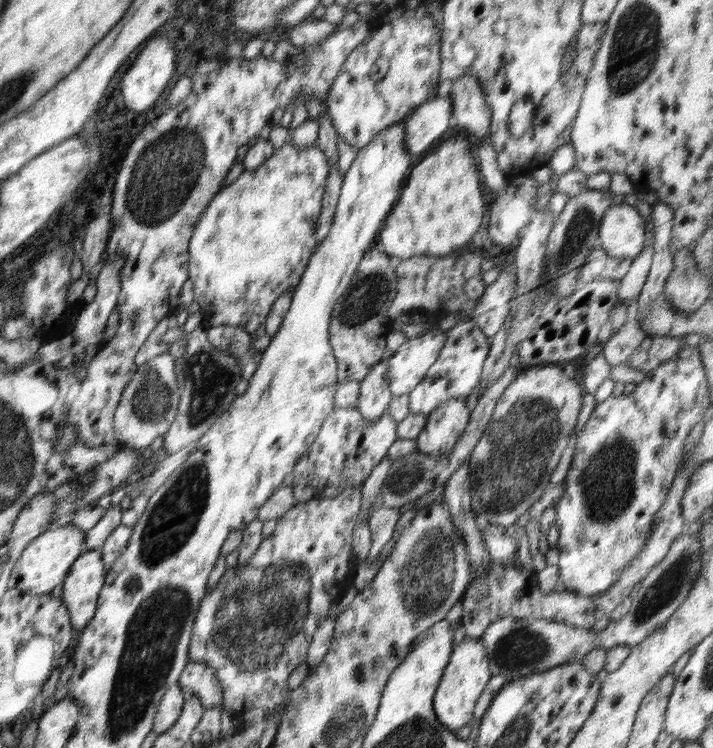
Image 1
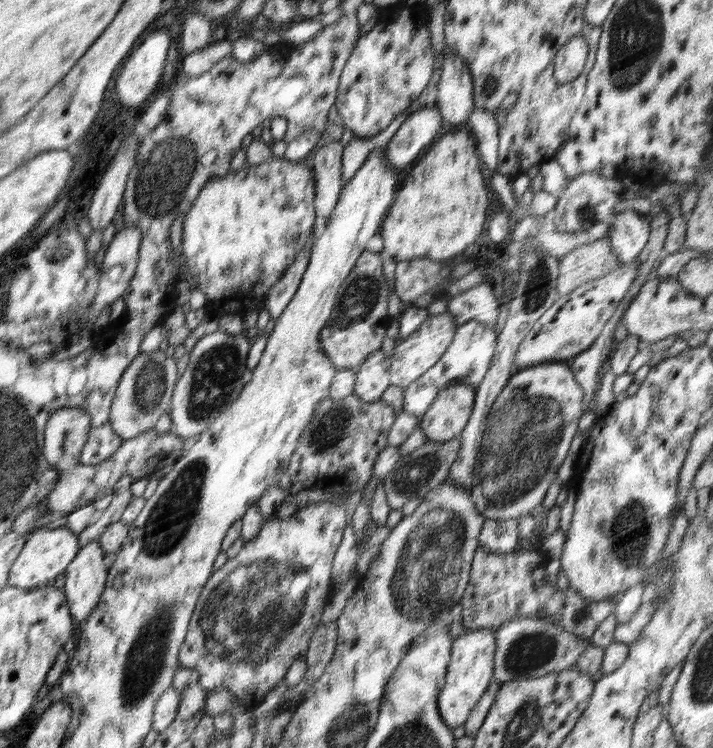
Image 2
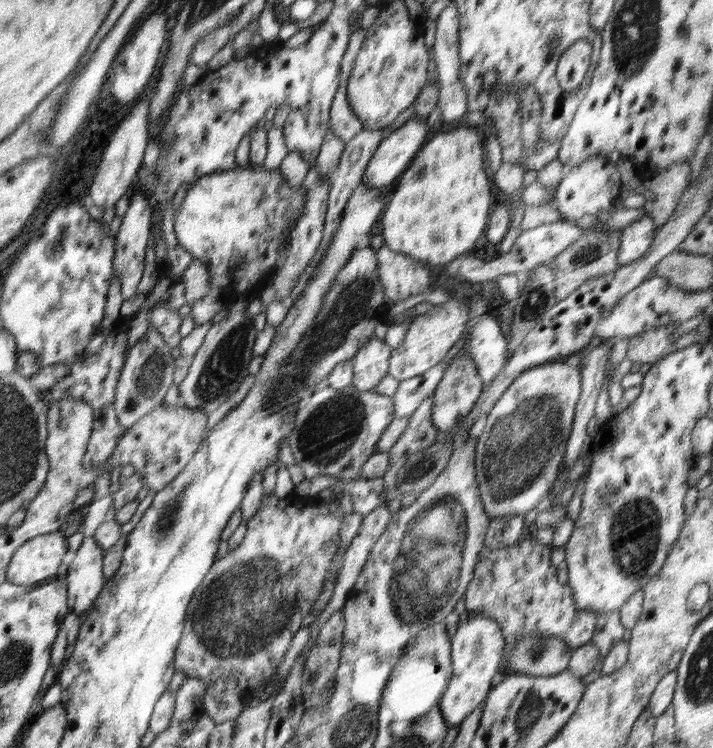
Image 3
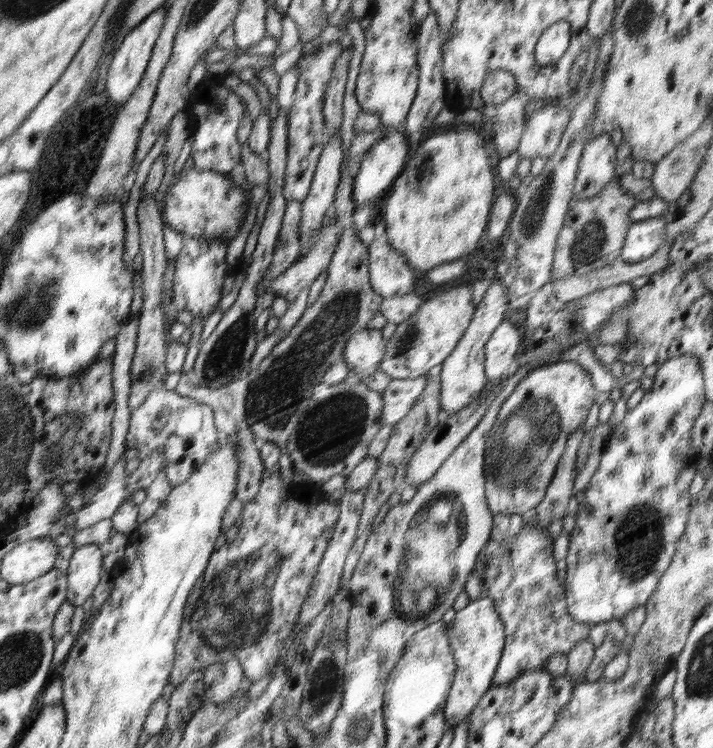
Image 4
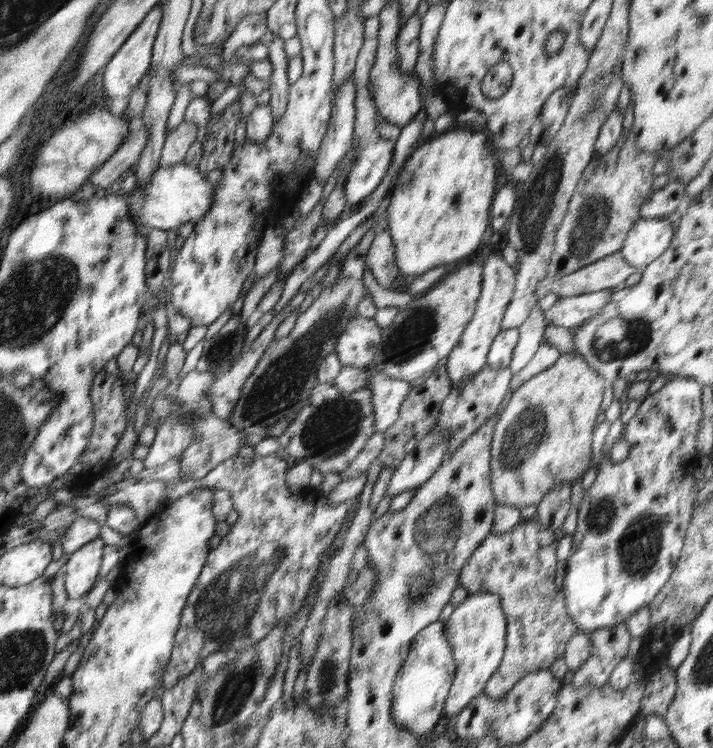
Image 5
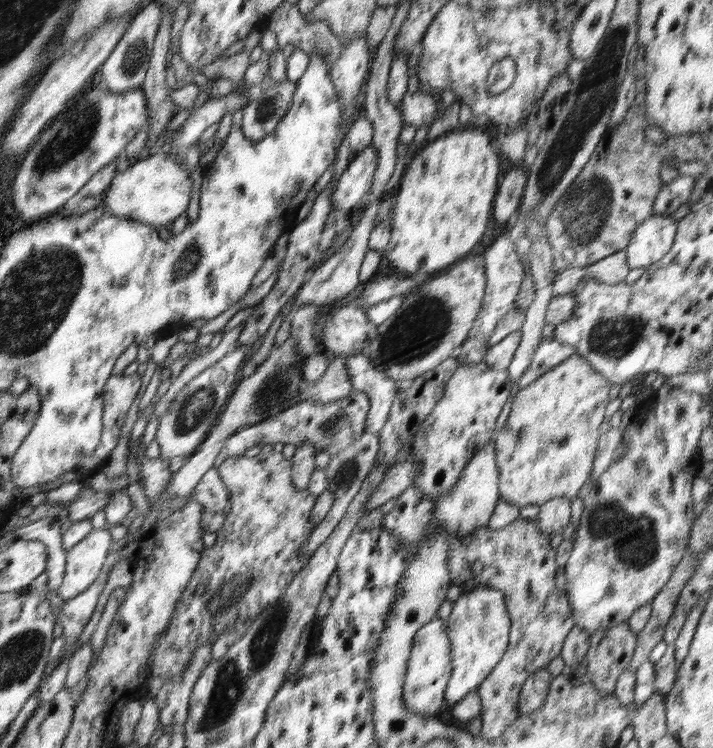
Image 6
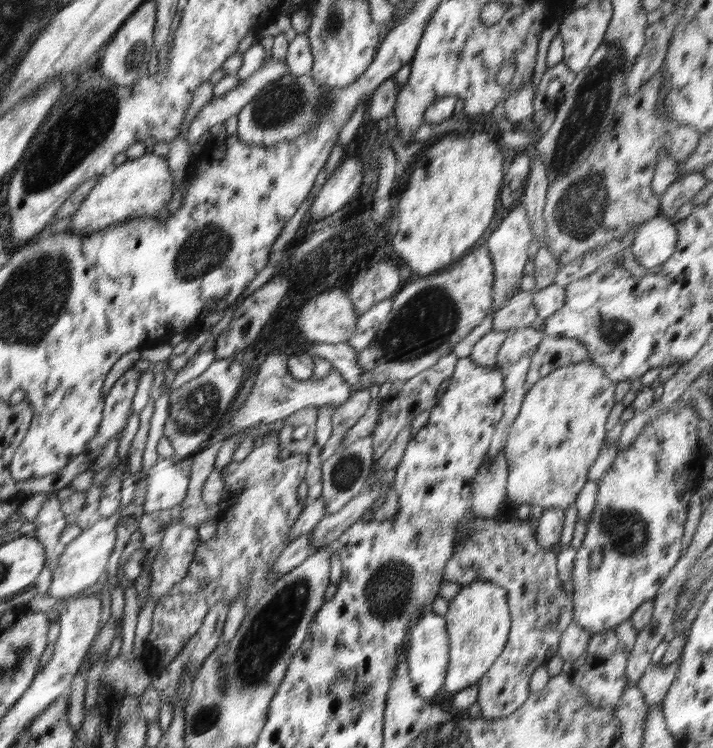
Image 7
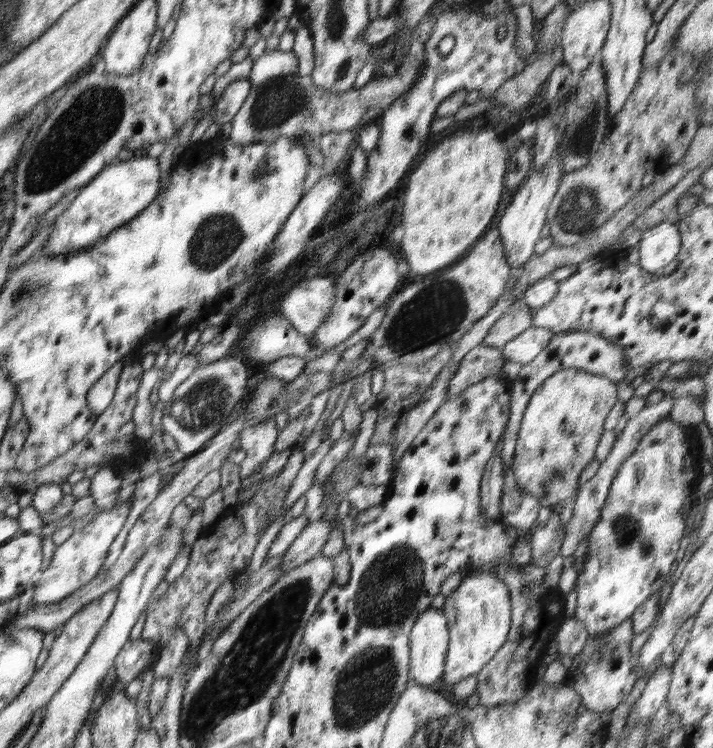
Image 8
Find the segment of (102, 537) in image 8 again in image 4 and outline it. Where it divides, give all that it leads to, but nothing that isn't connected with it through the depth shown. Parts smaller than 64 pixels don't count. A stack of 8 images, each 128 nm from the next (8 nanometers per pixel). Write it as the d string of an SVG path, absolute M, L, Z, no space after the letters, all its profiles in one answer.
M95 544L82 546L72 554L67 571L67 600L74 607L91 600L100 580L103 559L100 546Z

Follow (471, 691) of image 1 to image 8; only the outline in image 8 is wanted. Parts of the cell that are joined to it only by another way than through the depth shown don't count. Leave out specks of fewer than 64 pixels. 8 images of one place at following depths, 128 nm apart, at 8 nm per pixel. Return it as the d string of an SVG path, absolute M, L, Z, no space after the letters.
M490 570L468 573L450 595L445 596L441 611L447 618L449 645L444 667L444 680L456 685L473 674L478 674L504 646L511 625L510 591Z

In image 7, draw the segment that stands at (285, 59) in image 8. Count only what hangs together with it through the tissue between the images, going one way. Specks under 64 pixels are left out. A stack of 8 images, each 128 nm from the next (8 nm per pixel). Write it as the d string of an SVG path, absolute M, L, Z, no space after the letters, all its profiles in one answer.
M274 57L258 68L247 80L221 95L210 99L198 112L190 124L188 141L192 144L199 140L212 126L225 122L230 116L237 115L242 107L256 96L269 82L275 81L287 74L286 60L276 61Z

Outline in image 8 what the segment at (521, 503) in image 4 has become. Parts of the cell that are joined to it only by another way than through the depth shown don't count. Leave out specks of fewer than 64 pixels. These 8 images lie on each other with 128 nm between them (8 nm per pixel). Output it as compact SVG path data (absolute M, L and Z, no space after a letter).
M567 368L559 370L558 372L551 374L550 378L544 380L542 384L539 384L532 393L530 402L528 402L528 406L524 412L522 422L520 422L520 430L516 440L514 457L510 466L510 475L518 481L518 487L520 487L522 491L539 498L541 506L550 506L554 509L561 508L563 503L568 499L574 499L577 492L576 487L578 487L578 479L580 479L580 476L585 473L586 469L595 460L598 442L602 437L602 434L605 432L605 420L610 413L611 408L614 407L617 401L617 383L615 383L612 379L609 379L607 376L589 373L583 371L582 369Z

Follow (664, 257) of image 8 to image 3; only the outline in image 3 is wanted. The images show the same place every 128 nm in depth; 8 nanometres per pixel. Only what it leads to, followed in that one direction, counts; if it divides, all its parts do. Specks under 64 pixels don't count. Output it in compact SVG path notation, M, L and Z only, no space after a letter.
M649 216L640 217L621 229L617 266L637 261L647 251L655 236L655 224Z

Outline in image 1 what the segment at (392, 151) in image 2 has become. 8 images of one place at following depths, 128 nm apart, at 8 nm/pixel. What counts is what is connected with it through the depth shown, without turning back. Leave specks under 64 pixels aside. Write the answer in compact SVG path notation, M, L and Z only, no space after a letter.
M434 94L405 122L405 147L412 158L424 158L452 122L451 96Z

